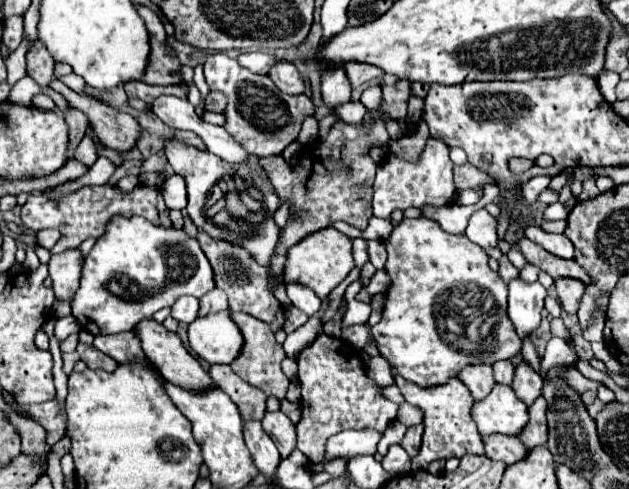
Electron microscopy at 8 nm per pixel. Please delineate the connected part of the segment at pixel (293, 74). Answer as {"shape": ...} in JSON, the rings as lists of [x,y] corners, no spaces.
{"shape":[[[281,62],[275,68],[271,68],[271,80],[285,94],[291,94],[291,96],[305,94],[303,78],[297,72],[297,68],[293,64],[289,64],[289,62]]]}

